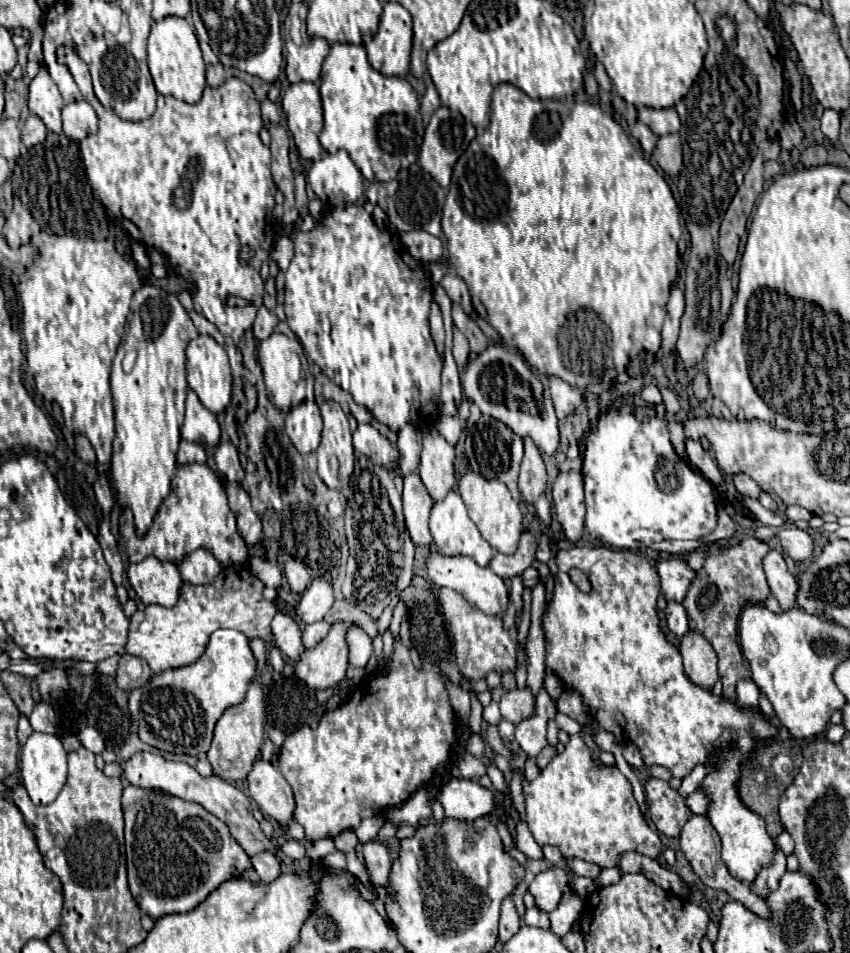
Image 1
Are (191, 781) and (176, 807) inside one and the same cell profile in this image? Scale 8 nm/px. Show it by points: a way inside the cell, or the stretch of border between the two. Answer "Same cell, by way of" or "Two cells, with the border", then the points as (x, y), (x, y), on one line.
Two cells, with the border (142, 788), (161, 790), (162, 792), (172, 794), (172, 796), (182, 798), (182, 800), (197, 802), (208, 812), (214, 814), (216, 818)

